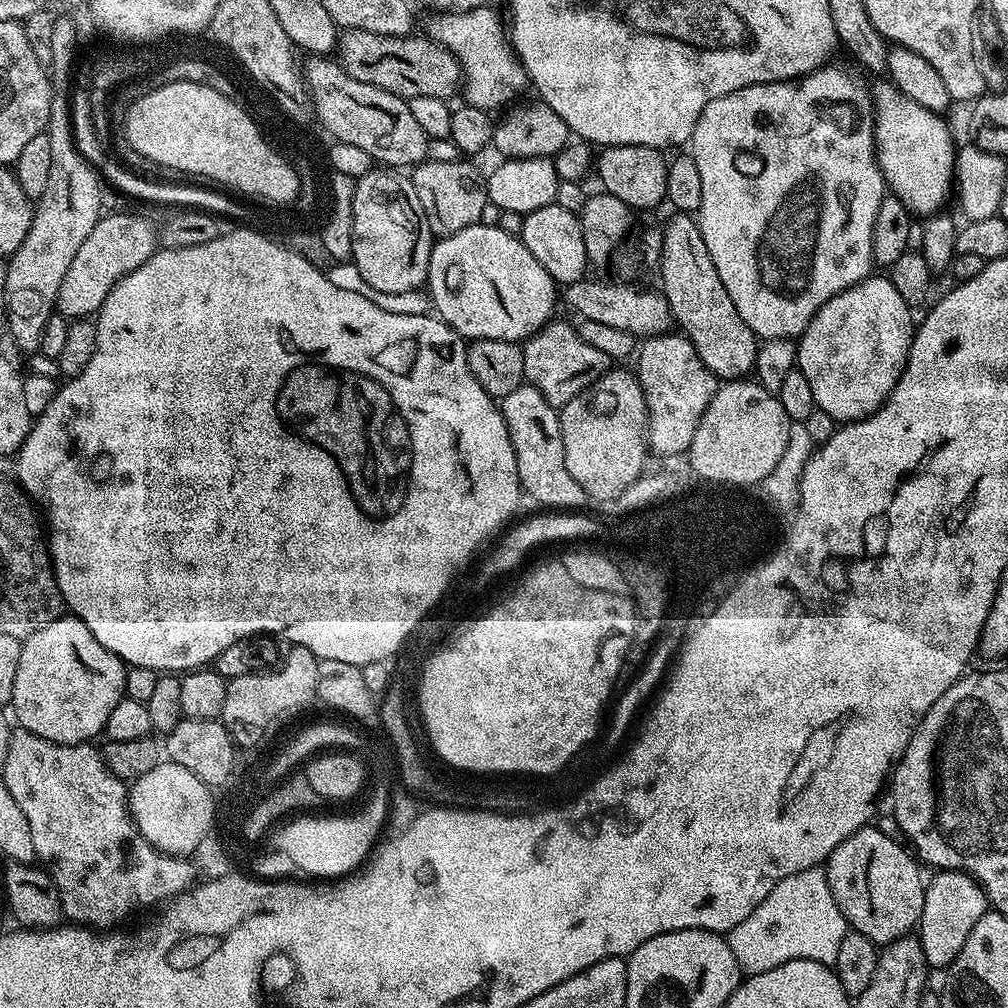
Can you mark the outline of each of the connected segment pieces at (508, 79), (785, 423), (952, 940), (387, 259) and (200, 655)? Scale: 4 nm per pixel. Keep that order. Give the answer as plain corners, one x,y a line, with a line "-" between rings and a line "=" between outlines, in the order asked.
491,6
474,8
469,12
442,12
433,15
431,39
443,48
449,48
458,58
462,69
462,96
467,103
485,110
511,105
516,95
530,81
524,63
512,49
512,41
506,24
=
755,379
725,380
710,398
710,406
706,406
698,422
698,430
694,430
694,438
688,447
686,459
702,479
709,480
712,484
759,485
774,470
774,466
778,466
790,439
792,422
782,406
779,395
766,390
=
940,870
935,875
924,885
918,939
929,969
946,970
954,958
958,958
958,950
962,950
962,946
966,946
966,938
970,938
970,930
974,930
978,918
990,910
990,905
984,887
968,873
=
373,166
367,174
359,177
352,199
352,221
354,234
351,263
358,266
362,278
366,278
366,282
370,282
374,290
405,292
420,290
427,285
434,233
422,210
422,202
418,202
418,190
414,190
414,182
407,171
=
236,228
233,232
225,231
218,238
198,246
160,248
149,260
142,262
138,270
122,277
114,290
110,290
106,302
95,317
96,352
90,362
86,362
86,370
64,382
57,390
56,397
38,412
24,444
14,456
17,476
15,479
19,487
41,509
48,508
46,543
67,611
82,621
86,630
90,630
90,634
94,634
94,638
98,638
98,642
106,646
106,650
110,650
118,659
124,661
125,665
133,668
153,668
158,674
187,674
211,665
218,658
218,654
226,650
226,646
234,646
234,642
247,636
261,634
275,636
284,642
289,640
289,645
310,650
324,662
333,660
363,666
395,657
411,634
421,627
423,617
420,612
428,610
430,598
435,598
436,591
444,588
444,579
457,575
455,564
460,564
462,556
468,555
476,540
484,540
484,535
492,532
492,527
500,524
502,517
508,516
512,504
508,499
511,499
513,494
513,468
510,466
508,452
503,450
508,427
504,415
500,413
499,403
493,396
486,394
486,390
478,386
478,378
470,374
465,337
458,335
439,315
390,314
390,310
374,306
374,302
370,302
370,298
362,298
362,294
341,290
340,287
334,286
334,282
330,282
327,274
304,256
269,238
263,231
255,231

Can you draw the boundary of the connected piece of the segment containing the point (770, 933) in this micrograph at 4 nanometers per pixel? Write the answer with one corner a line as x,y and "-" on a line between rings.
823,867
802,870
782,878
766,898
750,914
750,918
738,922
726,939
741,973
748,976
766,974
774,966
782,966
795,960
813,960
819,964
835,965
842,938
849,931
848,919
838,910
834,894
830,894
828,873

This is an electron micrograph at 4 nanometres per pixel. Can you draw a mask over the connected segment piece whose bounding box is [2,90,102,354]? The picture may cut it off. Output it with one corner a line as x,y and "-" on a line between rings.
60,90
52,93
46,134
50,138
50,179
35,205
26,238
7,261
2,289
4,308
8,311
8,332
24,354
32,354
39,349
48,319
56,308
62,278
66,278
66,270
70,270
70,262
74,262
78,246
86,242
90,230
94,230
102,215
101,173
89,164
88,158
80,153
76,145
76,137
72,134
70,100

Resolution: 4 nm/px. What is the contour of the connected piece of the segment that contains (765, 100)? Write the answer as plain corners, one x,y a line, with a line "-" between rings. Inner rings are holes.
829,62
822,68
815,68
807,76
797,76
795,80
755,84
730,94
722,94
722,98
714,98
714,102
704,107
692,131
690,155
694,162
698,162
698,174
702,178
702,198
698,211
702,242
706,242
710,258
714,258
714,270
718,270
718,278
722,278
722,286
726,286
726,294
730,294
734,310
738,310
742,322
746,322
746,326
750,326
750,330
761,341
799,338
821,306
830,302
834,294
865,280
874,268
874,222
878,218
878,206
882,206
886,195
886,185
876,161
872,93
865,89
863,92
859,82
846,69
835,68
834,65

